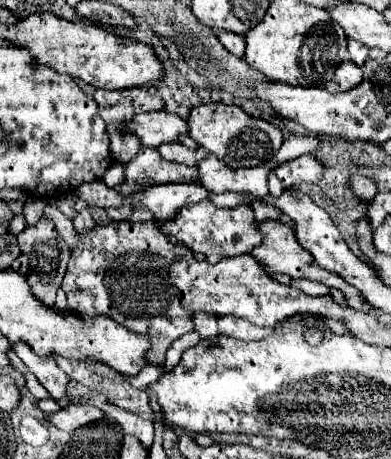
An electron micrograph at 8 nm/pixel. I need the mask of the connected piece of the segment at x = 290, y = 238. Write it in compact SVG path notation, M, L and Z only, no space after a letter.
M263 221L259 223L259 229L265 237L265 241L261 245L257 245L253 249L253 257L257 261L261 261L265 267L269 267L271 271L277 271L277 273L287 273L291 279L309 279L309 281L319 281L323 285L327 285L329 289L339 289L343 295L345 295L345 301L355 309L355 311L373 311L373 307L363 299L363 295L359 293L357 287L349 285L347 281L343 281L339 275L331 273L331 271L325 271L321 267L315 267L315 259L311 259L311 255L307 255L307 251L303 251L303 247L299 247L299 241L295 239L295 231L293 227L289 225L283 225L279 221Z

